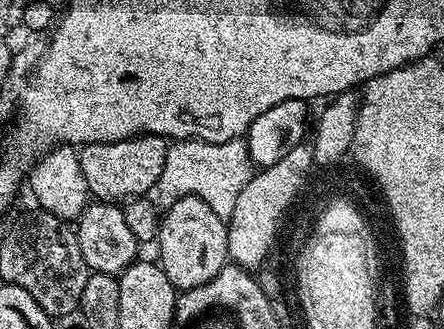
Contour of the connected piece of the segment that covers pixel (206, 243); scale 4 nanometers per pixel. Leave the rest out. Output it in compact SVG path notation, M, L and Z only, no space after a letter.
M183 197L163 210L160 218L159 245L158 264L163 269L166 279L170 279L170 283L178 291L202 287L202 283L210 283L210 279L214 279L214 275L218 275L218 271L222 271L222 267L229 264L228 227L225 218L214 215L214 211L210 211L210 207L206 207L206 203L202 203L202 199L197 197Z

